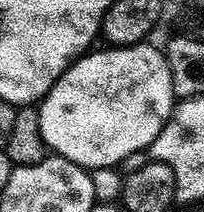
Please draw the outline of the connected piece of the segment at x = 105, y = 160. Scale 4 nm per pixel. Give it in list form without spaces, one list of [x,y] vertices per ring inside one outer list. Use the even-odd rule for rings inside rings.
[[[150,41],[130,46],[107,46],[107,51],[91,50],[81,55],[40,101],[40,133],[53,154],[63,155],[68,161],[87,169],[96,167],[117,168],[128,153],[146,151],[164,129],[176,106],[172,73],[161,46],[153,47]]]

